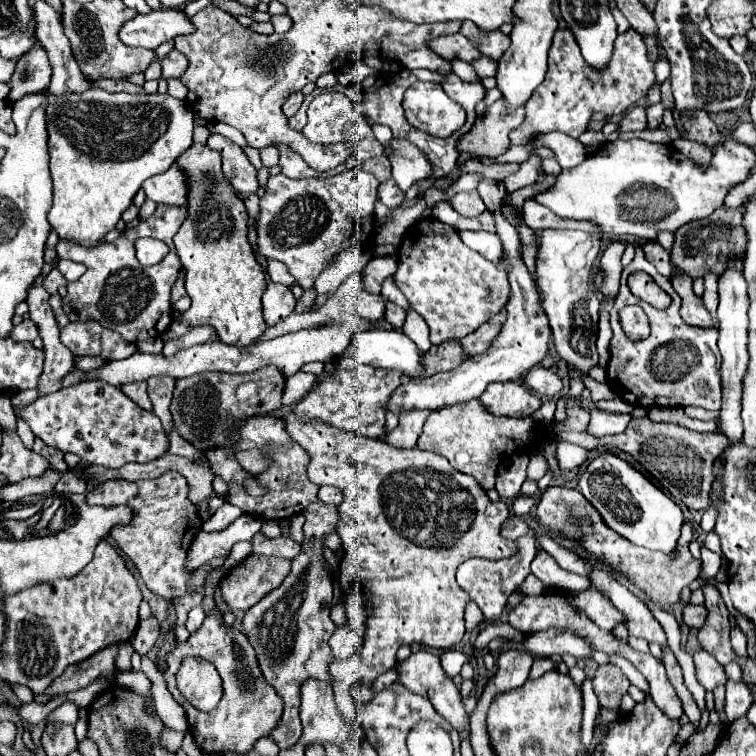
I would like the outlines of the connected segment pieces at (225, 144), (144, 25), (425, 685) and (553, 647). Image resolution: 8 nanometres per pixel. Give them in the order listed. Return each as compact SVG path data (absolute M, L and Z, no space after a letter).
M210 132L208 142L212 150L218 150L222 154L222 172L224 178L230 182L230 186L240 192L240 194L252 194L258 190L258 180L256 180L256 170L248 162L246 154L242 152L240 146L230 142L228 138Z
M162 8L162 10L152 10L148 14L138 14L134 20L128 20L120 30L120 38L128 46L156 50L162 42L192 32L194 32L194 24L182 10Z
M422 648L422 650L414 652L406 662L400 662L400 664L398 664L398 672L400 672L400 682L402 682L406 688L410 688L410 690L416 692L416 694L426 694L426 696L430 698L432 706L450 722L450 726L458 732L458 736L460 736L462 740L470 740L470 726L468 726L470 714L466 712L466 708L464 708L464 704L462 704L462 696L460 696L458 688L456 688L456 684L454 684L452 678L448 678L446 672L442 670L438 654L434 654L434 652Z
M548 628L546 632L534 632L534 636L526 636L522 646L534 656L564 656L570 654L580 660L592 658L592 644L588 638L578 636L568 628Z

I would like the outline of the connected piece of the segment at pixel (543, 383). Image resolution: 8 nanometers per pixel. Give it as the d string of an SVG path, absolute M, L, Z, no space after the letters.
M542 366L532 368L532 370L524 376L524 384L526 384L530 390L538 392L540 396L552 396L552 398L560 396L560 392L562 392L562 388L564 388L562 378L560 378L554 370L542 368Z

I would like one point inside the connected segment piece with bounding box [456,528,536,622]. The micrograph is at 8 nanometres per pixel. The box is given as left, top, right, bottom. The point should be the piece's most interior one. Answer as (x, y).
(489, 584)

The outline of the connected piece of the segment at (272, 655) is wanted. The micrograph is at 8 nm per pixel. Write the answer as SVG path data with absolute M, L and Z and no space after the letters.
M314 502L306 506L302 514L306 518L302 556L298 556L298 560L292 560L292 572L288 574L288 578L274 592L266 594L256 606L252 606L242 618L242 632L256 650L262 676L284 700L284 718L270 736L280 750L292 748L302 734L298 718L300 686L308 678L332 684L332 676L328 670L332 662L328 640L334 634L336 624L330 620L332 584L322 572L322 550L324 534L334 532L338 508L326 506L324 502Z

